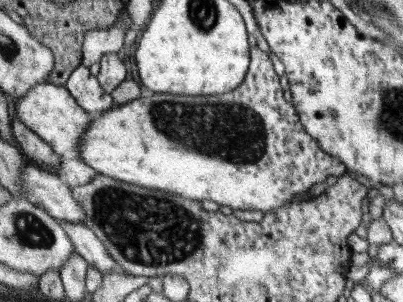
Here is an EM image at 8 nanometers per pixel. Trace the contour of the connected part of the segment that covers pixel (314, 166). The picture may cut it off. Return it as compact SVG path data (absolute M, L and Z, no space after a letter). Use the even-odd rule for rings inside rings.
M253 47L251 51L251 65L249 65L249 73L245 75L245 81L235 89L235 91L229 91L225 95L209 95L209 97L187 97L187 95L163 95L163 93L153 93L149 89L143 89L141 87L141 97L135 99L135 101L129 101L129 103L123 103L123 105L117 105L109 111L103 111L103 113L97 113L93 115L93 123L89 125L89 129L85 131L85 135L81 137L81 147L79 147L79 155L77 155L85 165L89 165L97 175L107 175L111 179L117 179L117 181L123 181L123 183L129 183L129 185L135 185L135 187L145 187L145 189L153 189L153 191L167 191L167 193L175 193L175 195L181 195L185 199L193 199L193 201L203 201L203 199L209 199L213 203L217 203L219 207L225 205L229 209L257 209L261 213L265 211L273 211L273 209L279 209L279 207L285 207L293 201L295 195L303 195L311 189L311 185L315 183L325 183L327 175L333 175L333 177L341 177L341 173L345 171L345 165L341 159L333 159L331 161L331 155L325 153L317 141L305 131L305 127L301 125L299 121L299 115L297 115L297 109L291 107L291 103L287 103L283 99L283 91L281 91L281 85L279 85L279 77L275 75L273 67L271 67L271 61L269 61L269 55L259 51L257 47Z

